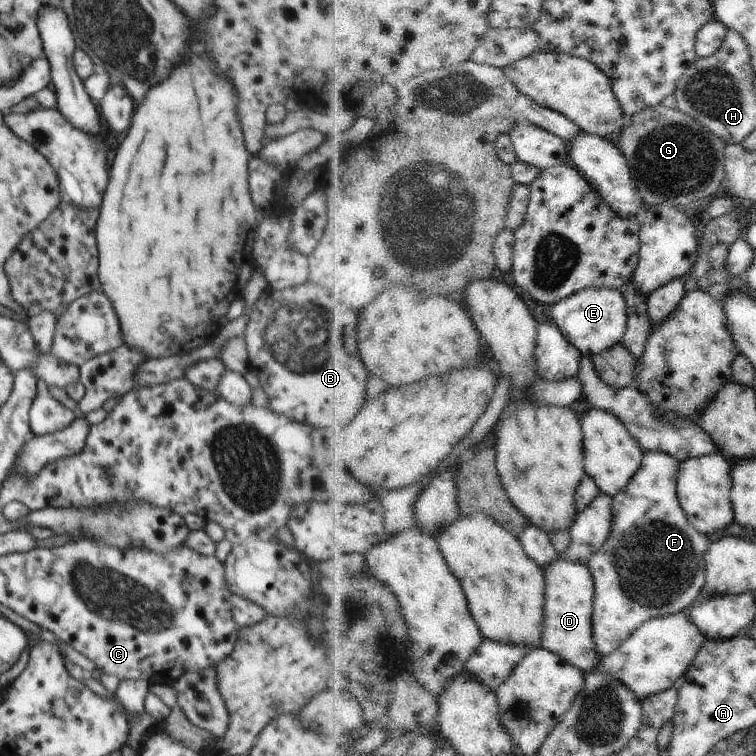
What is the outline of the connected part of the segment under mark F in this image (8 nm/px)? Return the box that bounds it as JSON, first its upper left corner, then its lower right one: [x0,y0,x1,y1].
[589,451,713,656]

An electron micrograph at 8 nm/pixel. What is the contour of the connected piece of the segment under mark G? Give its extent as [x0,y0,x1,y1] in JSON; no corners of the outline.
[619,103,728,207]

